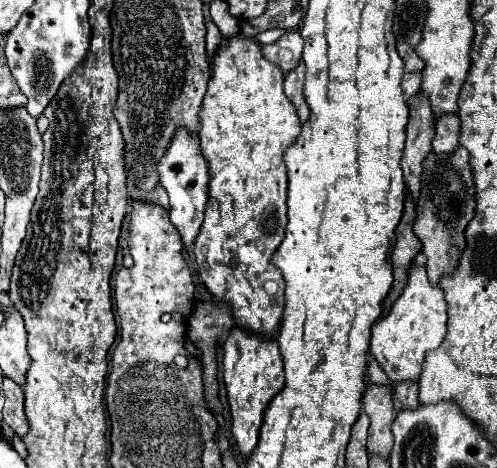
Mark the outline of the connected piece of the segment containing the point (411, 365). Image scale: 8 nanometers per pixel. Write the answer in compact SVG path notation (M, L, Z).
M411 264L407 268L407 284L389 308L387 316L377 320L371 328L371 354L377 358L391 382L417 380L425 360L425 352L439 348L447 334L447 302L439 286L431 286L425 266Z

